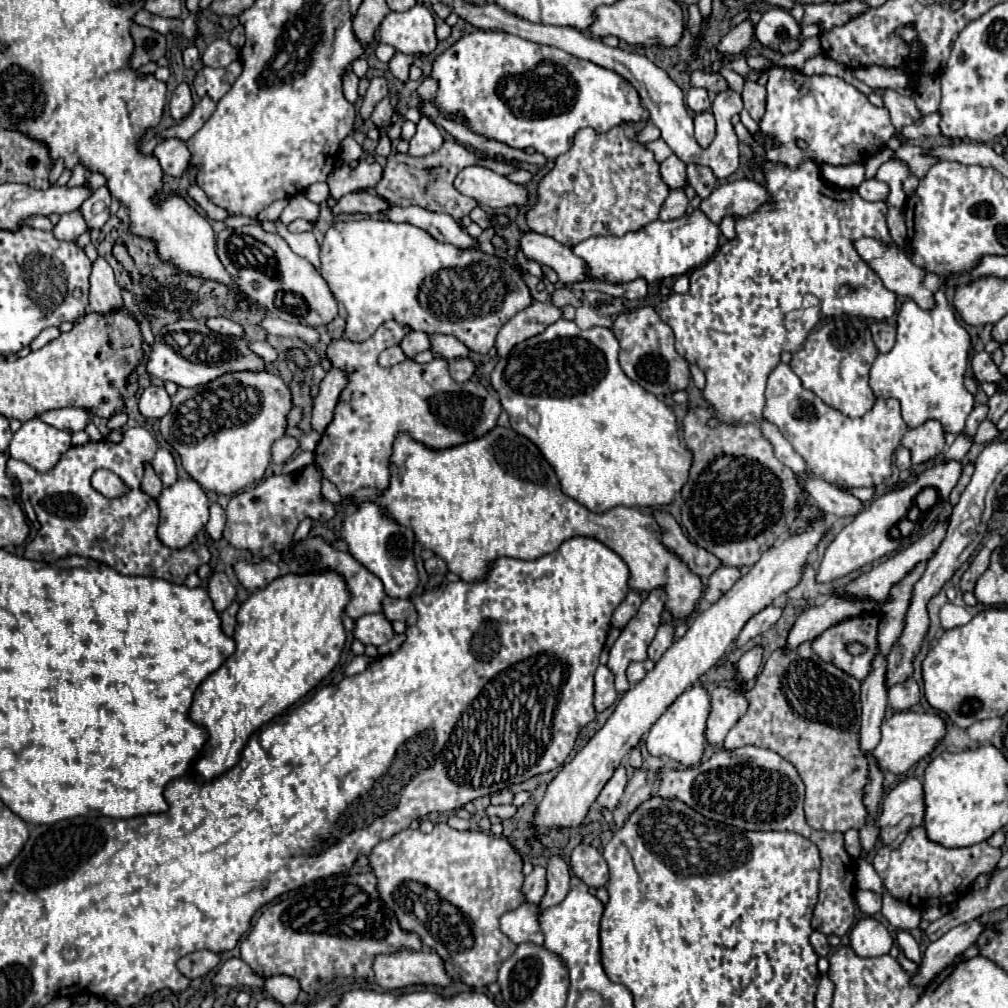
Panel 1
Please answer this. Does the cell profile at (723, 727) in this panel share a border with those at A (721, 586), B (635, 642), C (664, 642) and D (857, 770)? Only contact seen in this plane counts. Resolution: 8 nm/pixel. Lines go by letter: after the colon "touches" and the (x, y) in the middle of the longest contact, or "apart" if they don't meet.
A: apart
B: apart
C: apart
D: touches (740, 716)

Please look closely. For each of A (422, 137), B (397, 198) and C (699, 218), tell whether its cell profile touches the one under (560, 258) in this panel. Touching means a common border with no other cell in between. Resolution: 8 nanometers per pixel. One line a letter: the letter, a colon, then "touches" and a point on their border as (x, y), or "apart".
A: apart
B: apart
C: touches (584, 262)

